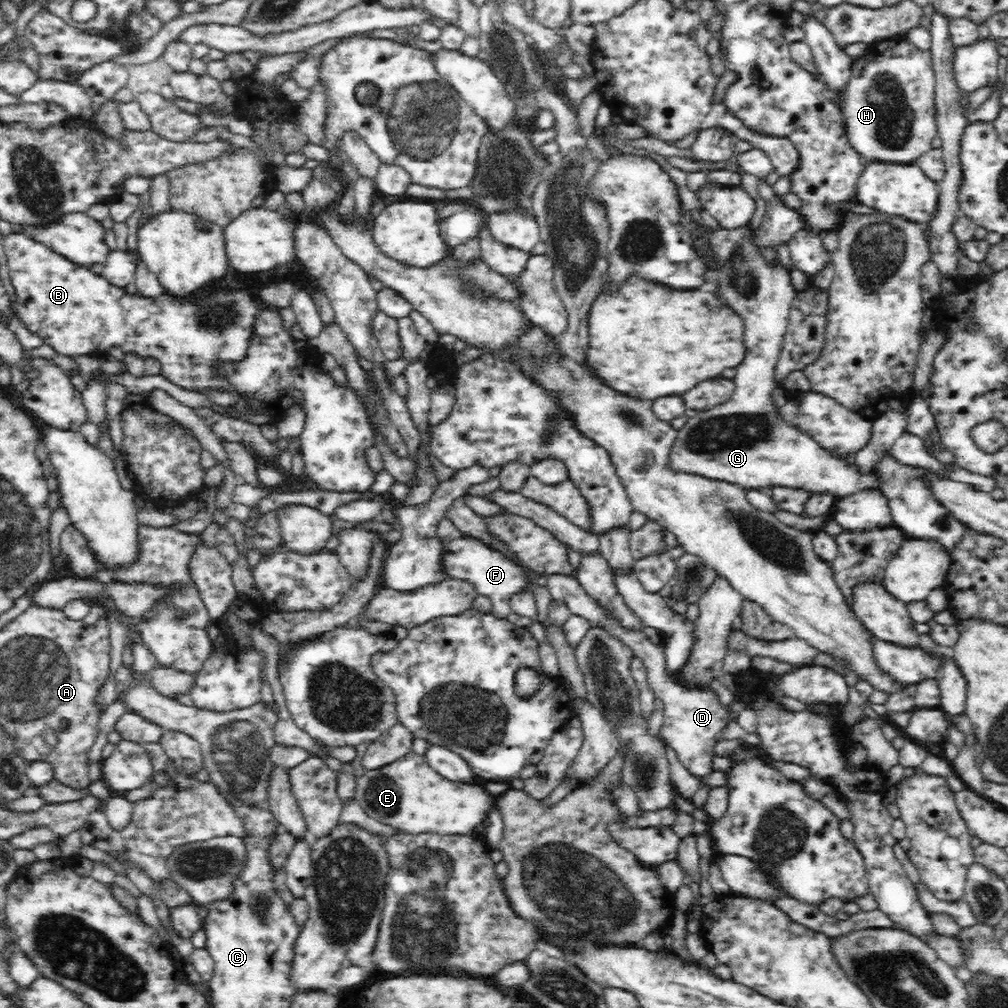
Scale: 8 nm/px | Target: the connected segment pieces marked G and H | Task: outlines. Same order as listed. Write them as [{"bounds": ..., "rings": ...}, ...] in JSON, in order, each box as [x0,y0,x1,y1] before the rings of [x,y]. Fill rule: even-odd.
[{"bounds":[670,228,880,498],"rings":[[[722,228],[714,231],[714,234],[710,236],[710,239],[712,239],[712,241],[714,241],[714,245],[716,245],[716,257],[718,257],[718,259],[724,259],[726,266],[724,266],[722,270],[709,270],[709,268],[707,268],[705,275],[705,285],[709,290],[710,286],[714,286],[714,288],[716,288],[716,293],[720,293],[721,296],[723,296],[724,301],[726,301],[726,305],[728,305],[728,307],[732,309],[734,313],[738,314],[740,319],[742,319],[742,323],[744,323],[742,339],[744,339],[743,346],[745,346],[746,352],[744,352],[744,358],[742,358],[742,362],[740,362],[740,364],[738,364],[738,366],[736,366],[734,369],[736,371],[736,376],[733,378],[735,382],[734,394],[732,394],[732,396],[721,405],[714,405],[712,408],[706,409],[705,411],[698,411],[698,414],[696,414],[694,418],[689,418],[686,421],[686,425],[679,431],[677,443],[674,444],[672,448],[672,454],[670,454],[670,459],[672,459],[672,467],[674,467],[674,469],[682,469],[682,471],[700,473],[700,475],[714,477],[714,479],[730,481],[730,483],[742,485],[742,487],[746,487],[747,489],[753,488],[768,491],[772,487],[784,486],[786,488],[807,490],[808,492],[812,493],[828,493],[834,495],[836,498],[841,498],[843,496],[848,496],[854,494],[855,492],[864,490],[880,491],[880,475],[876,473],[876,469],[872,468],[869,471],[860,471],[856,463],[850,464],[850,462],[848,462],[848,460],[846,460],[844,457],[840,457],[840,455],[836,455],[836,453],[830,451],[830,449],[826,449],[826,447],[824,447],[824,445],[822,445],[818,440],[815,440],[811,434],[805,432],[805,430],[799,428],[799,426],[793,426],[793,424],[790,423],[788,419],[784,419],[784,417],[780,415],[780,408],[774,404],[772,390],[778,386],[775,374],[776,364],[778,358],[783,352],[782,346],[785,341],[787,327],[789,326],[790,304],[792,304],[792,300],[794,300],[797,290],[791,283],[790,270],[780,265],[779,262],[774,264],[767,262],[761,255],[760,251],[757,250],[757,248],[749,241],[750,235],[751,229],[738,228],[738,230],[724,230]]]},{"bounds":[838,47,938,164],"rings":[[[914,47],[912,52],[906,52],[906,56],[878,56],[874,54],[874,58],[867,52],[864,56],[854,58],[851,66],[849,79],[843,84],[843,87],[838,92],[838,103],[845,118],[845,125],[848,132],[850,144],[858,151],[863,158],[870,163],[882,164],[908,164],[914,163],[915,160],[928,152],[932,148],[932,140],[938,136],[937,120],[935,115],[935,72],[933,69],[931,50],[922,50]]]}]

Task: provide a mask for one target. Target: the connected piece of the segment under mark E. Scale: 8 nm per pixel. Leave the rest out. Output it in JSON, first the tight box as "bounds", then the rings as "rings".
{"bounds":[354,752,496,834],"rings":[[[413,752],[376,770],[359,771],[354,795],[368,817],[406,834],[473,834],[474,827],[486,824],[496,800],[481,786],[447,780],[431,768],[425,755]]]}

